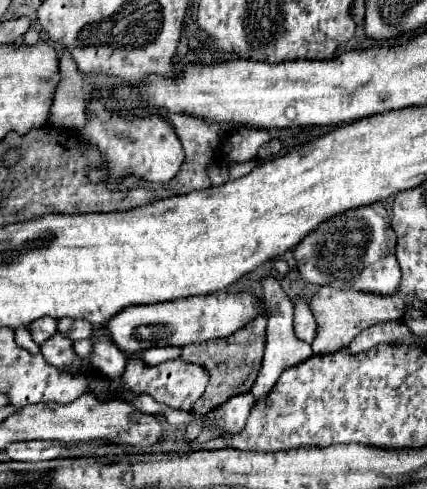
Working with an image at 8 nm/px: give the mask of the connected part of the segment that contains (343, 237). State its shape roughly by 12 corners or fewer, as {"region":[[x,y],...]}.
{"region":[[381,202],[335,214],[293,248],[311,284],[395,294]]}

